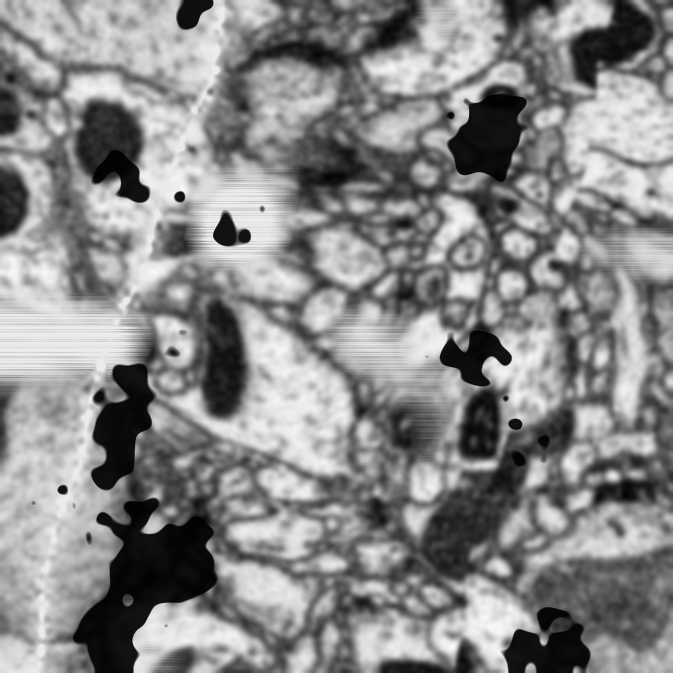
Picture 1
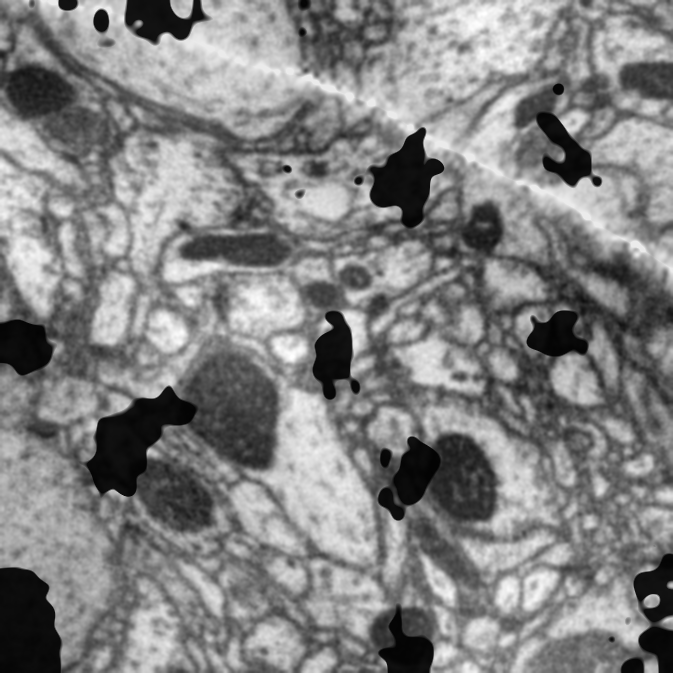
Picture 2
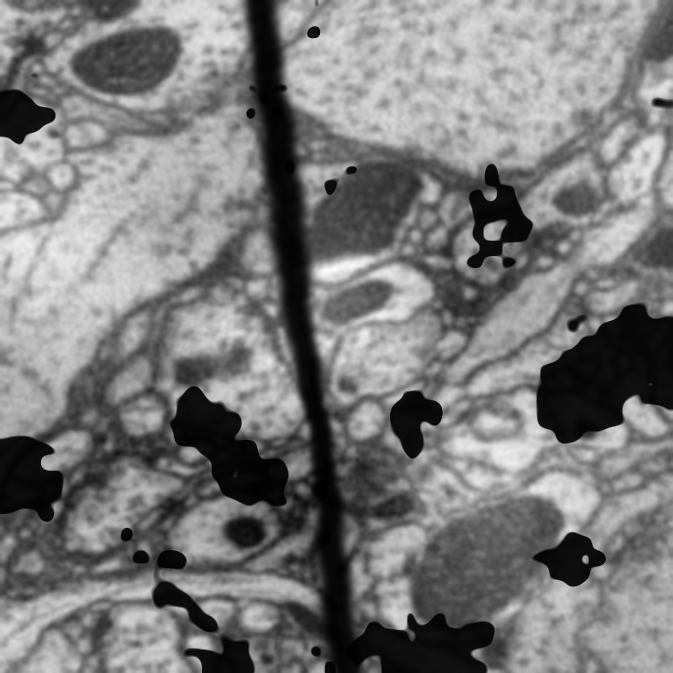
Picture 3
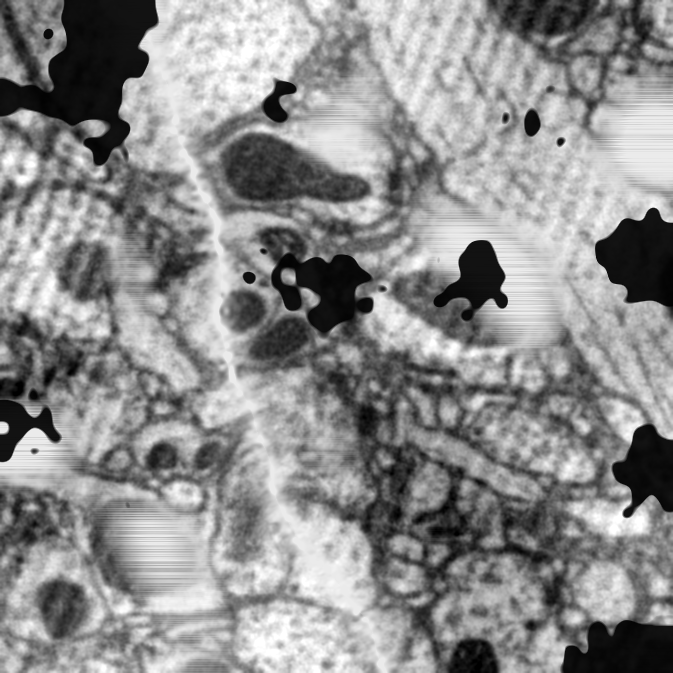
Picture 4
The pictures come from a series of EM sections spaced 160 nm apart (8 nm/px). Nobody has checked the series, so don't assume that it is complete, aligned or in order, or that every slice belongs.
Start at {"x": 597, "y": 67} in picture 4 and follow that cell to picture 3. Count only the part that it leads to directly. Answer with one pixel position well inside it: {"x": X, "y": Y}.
{"x": 80, "y": 135}

